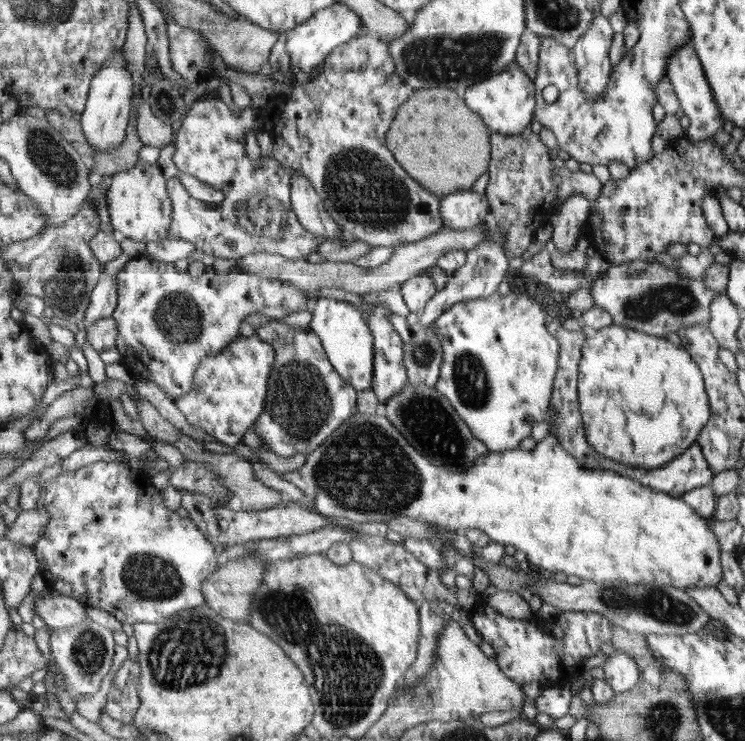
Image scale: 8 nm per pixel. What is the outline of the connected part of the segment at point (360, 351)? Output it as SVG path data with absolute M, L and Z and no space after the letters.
M321 294L315 299L312 318L311 330L321 338L337 372L357 391L371 389L375 376L376 349L366 313L349 302Z

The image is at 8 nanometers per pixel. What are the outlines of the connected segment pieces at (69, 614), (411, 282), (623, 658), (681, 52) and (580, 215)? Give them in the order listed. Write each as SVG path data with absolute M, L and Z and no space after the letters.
M48 588L35 602L35 612L50 628L65 629L84 620L85 604L81 604L74 596L65 596L58 590Z
M420 274L402 282L400 294L409 312L421 314L427 303L437 294L437 286L429 274Z
M614 650L608 655L601 667L604 670L606 680L616 693L633 690L640 682L639 663L635 657L625 651Z
M693 39L687 41L685 47L677 49L675 53L669 55L669 65L667 65L667 76L674 84L676 94L678 95L679 108L684 111L684 114L690 119L689 136L693 140L703 140L711 137L716 130L722 128L725 120L721 118L717 104L713 102L713 92L707 84L707 80L703 76L703 68L697 58L695 49L693 48Z
M582 194L571 196L557 210L551 221L552 250L560 251L563 255L573 253L579 243L580 235L585 234L585 226L590 218L593 204Z

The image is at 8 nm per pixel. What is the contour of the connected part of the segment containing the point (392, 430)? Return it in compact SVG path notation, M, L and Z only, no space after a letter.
M358 412L351 419L343 423L317 450L308 454L306 462L302 467L293 472L287 472L281 479L287 480L296 485L305 494L306 498L314 501L317 513L335 518L348 518L358 524L365 526L367 522L383 522L387 523L391 518L401 518L401 516L409 516L424 523L437 524L443 528L449 528L455 532L463 532L464 530L483 530L487 536L493 541L504 546L509 544L516 548L519 552L524 553L525 563L538 568L540 571L551 575L555 572L563 572L566 576L577 576L583 583L586 581L607 582L607 581L625 581L631 584L653 582L661 585L673 585L679 589L689 589L693 585L705 585L707 587L715 587L720 578L721 564L719 564L719 544L717 538L713 536L707 521L704 517L699 516L687 502L682 498L673 498L670 494L661 492L658 489L649 488L640 481L622 476L613 470L592 469L587 468L577 460L577 457L565 450L561 445L559 437L549 429L548 435L541 441L537 442L532 451L520 449L509 449L506 451L491 451L483 457L479 457L475 461L475 465L463 468L446 468L437 463L433 463L429 457L423 455L417 450L406 438L401 434L400 429L396 427L388 419L384 413L363 414Z

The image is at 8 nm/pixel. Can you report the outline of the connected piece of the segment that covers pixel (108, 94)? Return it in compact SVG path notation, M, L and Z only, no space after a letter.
M123 46L121 50L113 52L113 56L105 62L103 70L92 80L86 109L80 118L85 136L96 150L94 155L119 148L127 138L135 96L135 76L127 70L127 65L129 65L129 60L125 56L125 46Z

